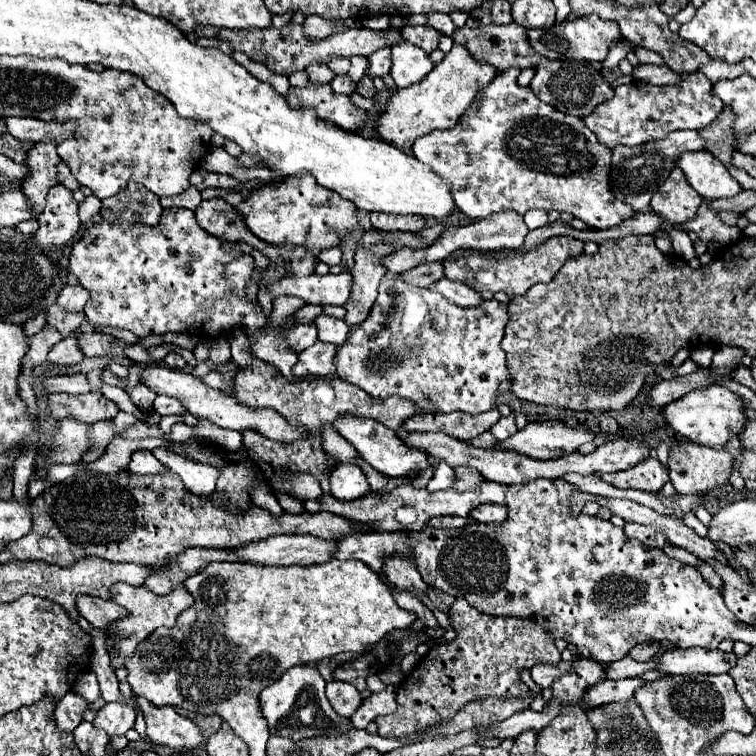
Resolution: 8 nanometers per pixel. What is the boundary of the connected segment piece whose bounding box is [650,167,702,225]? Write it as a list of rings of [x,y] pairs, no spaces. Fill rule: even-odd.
[[[676,167],[664,185],[654,193],[650,207],[672,225],[682,225],[696,217],[702,197],[686,183],[682,171]]]

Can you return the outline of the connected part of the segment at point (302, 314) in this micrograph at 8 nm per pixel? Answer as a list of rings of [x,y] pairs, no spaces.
[[[306,305],[300,311],[294,313],[298,323],[312,323],[318,315],[322,315],[322,307],[320,305]]]

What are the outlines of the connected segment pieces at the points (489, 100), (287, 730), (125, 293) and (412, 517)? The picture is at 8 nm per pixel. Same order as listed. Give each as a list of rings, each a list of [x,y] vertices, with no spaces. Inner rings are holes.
[[[518,67],[498,73],[494,83],[476,95],[472,107],[466,109],[452,129],[432,131],[422,139],[416,139],[412,145],[416,159],[428,165],[440,179],[450,183],[456,207],[470,219],[484,219],[508,209],[514,209],[518,215],[524,215],[530,209],[570,213],[582,219],[590,229],[610,229],[626,219],[632,219],[634,209],[618,199],[610,189],[612,151],[598,143],[596,135],[582,123],[582,119],[556,111],[554,107],[542,103],[530,87],[520,87],[516,81],[518,75]]]
[[[298,665],[288,669],[276,683],[268,685],[260,693],[260,709],[268,721],[270,735],[280,735],[288,739],[308,739],[308,737],[340,737],[352,729],[350,719],[338,715],[324,695],[326,681],[316,667]]]
[[[164,209],[156,227],[130,221],[96,223],[82,233],[80,241],[74,243],[68,269],[92,295],[84,307],[84,313],[94,327],[128,329],[138,337],[148,337],[150,333],[192,333],[204,339],[218,339],[234,329],[240,329],[252,341],[254,357],[274,365],[286,379],[292,379],[292,367],[298,361],[298,353],[288,347],[284,333],[296,325],[294,317],[286,317],[276,327],[270,325],[270,315],[264,315],[260,303],[250,301],[246,291],[254,273],[252,255],[242,255],[238,248],[214,239],[210,233],[198,227],[194,211],[190,209]]]
[[[490,481],[484,483],[478,491],[466,491],[466,493],[460,493],[456,489],[428,493],[426,489],[416,489],[416,487],[396,487],[394,491],[386,493],[386,495],[368,493],[362,499],[354,499],[354,501],[340,501],[340,499],[334,499],[332,495],[322,495],[318,499],[304,501],[304,509],[308,513],[328,511],[334,515],[342,515],[346,519],[354,519],[354,521],[362,521],[362,523],[374,523],[376,531],[422,531],[422,529],[426,529],[426,523],[432,517],[440,517],[440,515],[468,517],[470,511],[474,507],[478,507],[480,503],[506,505],[504,493],[506,493],[506,487],[502,487],[500,483],[490,483]]]

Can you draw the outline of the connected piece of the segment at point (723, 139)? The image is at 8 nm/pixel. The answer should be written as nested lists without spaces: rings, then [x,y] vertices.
[[[726,105],[718,119],[710,127],[706,127],[706,131],[698,131],[702,139],[706,139],[706,149],[714,153],[726,167],[730,167],[730,157],[734,151],[734,117],[734,111]]]

